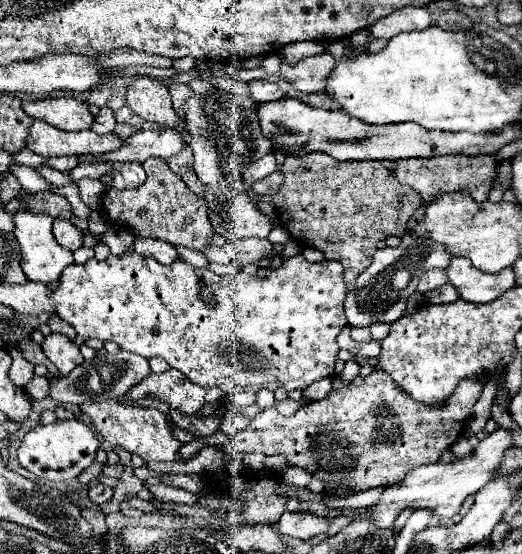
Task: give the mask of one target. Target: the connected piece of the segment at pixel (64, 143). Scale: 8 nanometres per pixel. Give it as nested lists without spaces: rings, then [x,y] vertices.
[[[36,122],[30,128],[30,134],[26,138],[26,148],[34,154],[40,154],[44,158],[54,156],[82,156],[82,154],[106,154],[114,148],[122,146],[122,138],[116,134],[98,136],[88,130],[80,132],[62,132],[46,122]]]

